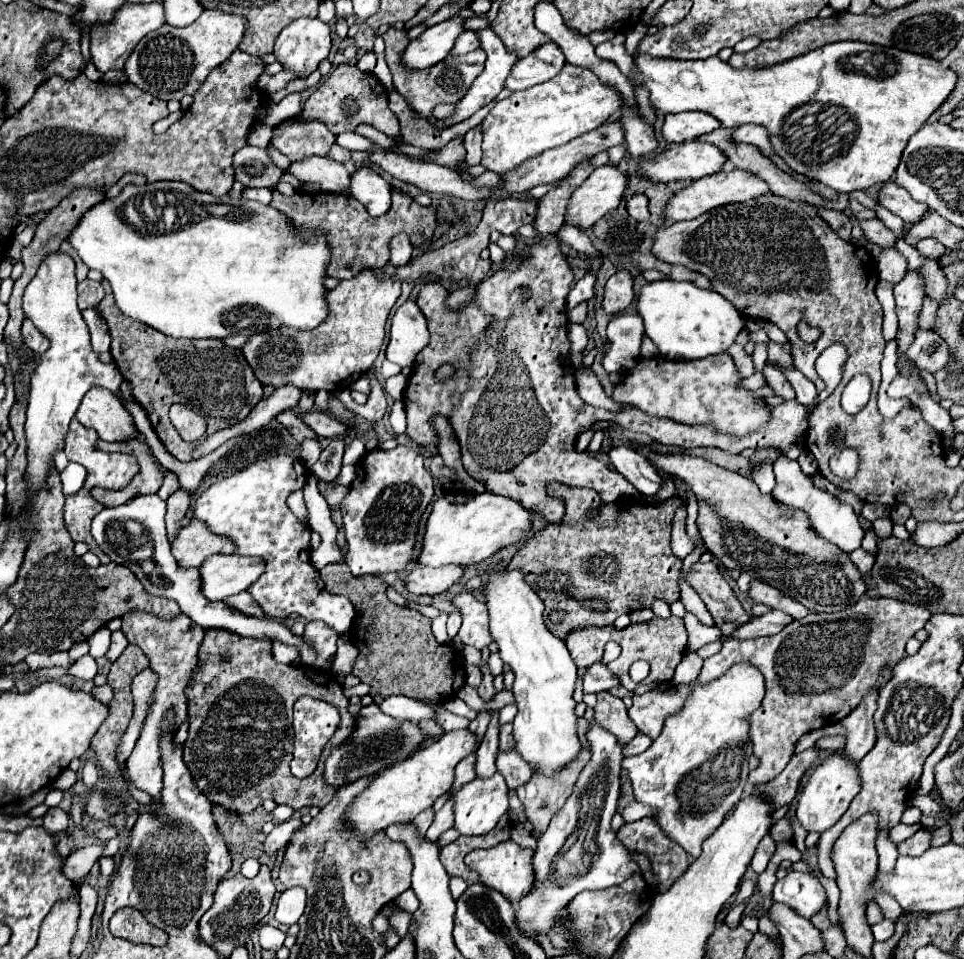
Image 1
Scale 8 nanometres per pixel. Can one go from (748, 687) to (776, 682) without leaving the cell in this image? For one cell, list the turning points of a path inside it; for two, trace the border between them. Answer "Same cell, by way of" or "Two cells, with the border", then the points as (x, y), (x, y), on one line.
Two cells, with the border (734, 664), (744, 661), (750, 662), (764, 676), (766, 686), (765, 697), (761, 707), (750, 715)

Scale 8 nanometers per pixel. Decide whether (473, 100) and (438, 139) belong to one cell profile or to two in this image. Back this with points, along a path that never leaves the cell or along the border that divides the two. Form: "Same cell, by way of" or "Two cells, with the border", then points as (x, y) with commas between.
Two cells, with the border (431, 126), (433, 130), (446, 131), (447, 128), (464, 122), (475, 114), (477, 110), (487, 106), (494, 100)

